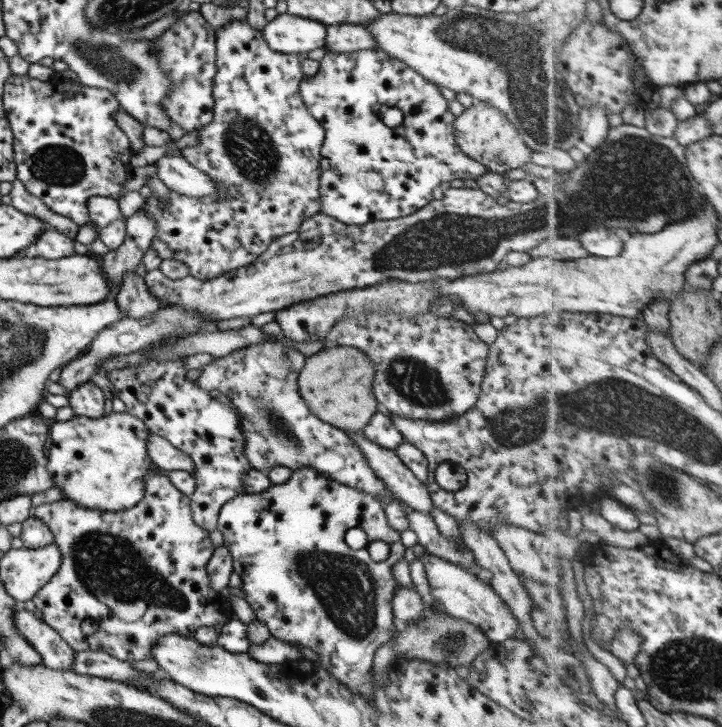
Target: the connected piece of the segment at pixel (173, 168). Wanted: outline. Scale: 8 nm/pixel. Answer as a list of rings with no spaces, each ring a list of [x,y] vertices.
[[[164,155],[156,162],[157,177],[166,184],[170,191],[190,197],[205,197],[216,192],[216,182],[204,171],[192,166],[182,156]]]

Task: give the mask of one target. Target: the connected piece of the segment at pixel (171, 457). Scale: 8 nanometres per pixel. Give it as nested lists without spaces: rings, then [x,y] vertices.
[[[148,433],[146,450],[148,450],[149,460],[152,460],[157,470],[184,470],[194,474],[195,467],[190,456],[178,450],[163,436]]]

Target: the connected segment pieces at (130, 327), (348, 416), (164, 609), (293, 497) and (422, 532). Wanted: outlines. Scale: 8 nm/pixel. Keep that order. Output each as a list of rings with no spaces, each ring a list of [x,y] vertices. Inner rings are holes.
[[[160,305],[158,310],[156,310],[150,318],[146,316],[146,318],[142,318],[142,320],[122,317],[122,319],[118,319],[114,324],[110,324],[106,329],[95,336],[87,352],[76,361],[70,362],[61,368],[58,384],[66,388],[66,391],[70,394],[79,385],[90,381],[93,375],[114,356],[123,356],[148,348],[148,346],[154,342],[159,342],[164,336],[174,336],[175,334],[181,334],[181,332],[199,333],[202,323],[218,324],[214,316],[208,316],[208,318],[204,318],[204,316],[192,316],[190,312],[186,312],[186,310],[180,308],[180,306]]]
[[[324,346],[323,350],[307,358],[297,381],[302,399],[316,417],[346,432],[362,431],[381,408],[373,394],[374,373],[374,364],[364,352],[350,346]]]
[[[148,473],[146,475],[146,495],[142,497],[140,503],[130,509],[122,509],[120,511],[104,511],[91,509],[78,505],[72,499],[61,499],[56,502],[44,503],[33,509],[33,516],[44,521],[55,537],[54,544],[60,548],[62,552],[62,562],[56,574],[36,593],[32,599],[36,608],[43,614],[42,620],[52,627],[76,652],[77,651],[95,651],[102,650],[110,656],[122,661],[130,660],[148,660],[150,649],[156,643],[156,639],[160,635],[168,633],[178,633],[182,636],[194,638],[194,631],[200,626],[214,627],[217,624],[230,622],[230,618],[234,618],[231,607],[231,593],[228,588],[224,592],[214,592],[210,588],[210,576],[208,576],[208,561],[214,552],[214,544],[209,537],[209,532],[200,528],[193,520],[192,510],[190,508],[190,497],[180,492],[170,479],[160,473]]]
[[[302,468],[294,470],[284,484],[272,485],[268,490],[260,493],[244,493],[238,496],[234,496],[232,500],[228,500],[224,506],[220,509],[217,529],[223,534],[224,546],[230,550],[230,556],[232,556],[233,570],[240,575],[242,579],[242,592],[244,592],[244,598],[250,605],[250,608],[254,610],[256,619],[264,623],[271,634],[278,640],[284,642],[295,642],[296,645],[306,646],[310,650],[314,650],[320,658],[319,664],[324,668],[330,676],[334,676],[338,682],[344,684],[352,694],[360,694],[366,702],[374,702],[374,689],[372,689],[372,660],[374,658],[374,652],[378,650],[378,647],[391,640],[396,632],[396,626],[394,626],[394,614],[392,608],[392,597],[394,597],[394,590],[396,587],[400,587],[400,584],[394,578],[392,573],[392,567],[400,558],[404,557],[405,547],[402,545],[400,539],[400,531],[394,530],[388,524],[385,509],[382,507],[379,499],[360,491],[356,487],[350,487],[346,484],[340,483],[340,481],[332,480],[330,477],[317,472],[314,468]],[[350,528],[362,528],[367,535],[367,542],[371,543],[374,540],[382,540],[390,546],[390,554],[386,560],[381,563],[374,561],[368,553],[367,546],[353,550],[344,541],[344,535]]]
[[[403,501],[402,505],[408,517],[409,529],[416,533],[417,542],[424,547],[427,554],[438,556],[446,562],[452,562],[470,573],[478,572],[481,566],[476,563],[474,553],[468,547],[460,547],[456,539],[442,535],[438,525],[428,513],[414,510]]]

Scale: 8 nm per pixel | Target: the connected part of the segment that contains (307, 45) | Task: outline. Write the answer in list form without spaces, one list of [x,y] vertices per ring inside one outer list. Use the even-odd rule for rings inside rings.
[[[279,14],[262,31],[274,52],[299,54],[326,46],[326,25],[310,18]]]

